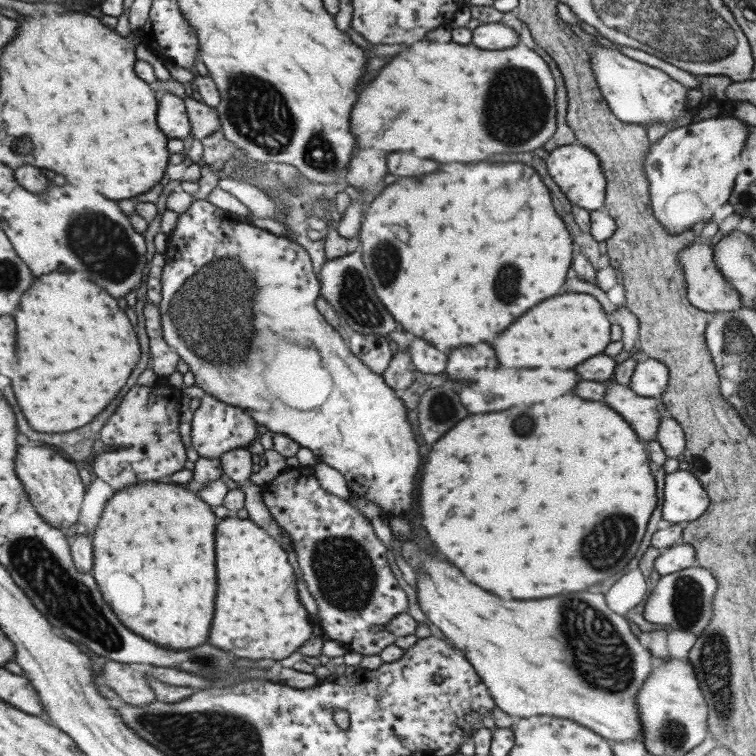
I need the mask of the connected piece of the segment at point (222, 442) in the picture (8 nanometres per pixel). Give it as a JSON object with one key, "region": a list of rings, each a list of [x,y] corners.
{"region":[[[204,395],[191,421],[191,446],[204,458],[220,458],[232,449],[247,448],[258,436],[255,420],[240,407],[233,407],[212,395]]]}

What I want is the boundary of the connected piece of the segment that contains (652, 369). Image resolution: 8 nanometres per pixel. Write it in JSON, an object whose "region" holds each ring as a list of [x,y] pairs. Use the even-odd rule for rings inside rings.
{"region":[[[648,358],[636,362],[634,374],[628,386],[638,396],[660,397],[667,388],[668,380],[666,365],[659,360]]]}

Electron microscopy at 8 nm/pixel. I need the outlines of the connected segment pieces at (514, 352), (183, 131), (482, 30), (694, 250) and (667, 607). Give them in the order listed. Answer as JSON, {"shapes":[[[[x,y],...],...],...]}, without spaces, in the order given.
{"shapes":[[[[562,294],[544,300],[526,316],[520,316],[508,332],[502,332],[494,350],[504,368],[560,368],[572,370],[590,356],[604,353],[613,342],[610,334],[611,320],[600,301],[590,294]]],[[[166,92],[159,96],[156,123],[160,131],[171,138],[184,139],[190,134],[190,119],[186,113],[184,99],[172,92]]],[[[486,23],[472,30],[472,44],[484,50],[500,50],[520,45],[516,29],[498,23]]],[[[706,241],[700,244],[694,243],[680,252],[678,261],[682,264],[687,279],[687,299],[696,308],[713,315],[714,313],[734,313],[734,310],[743,306],[739,292],[715,268],[714,246],[710,246]]],[[[700,566],[684,568],[660,578],[654,582],[652,593],[646,598],[644,618],[662,628],[674,628],[682,632],[692,632],[697,637],[702,634],[712,618],[712,600],[716,594],[716,578]]]]}

